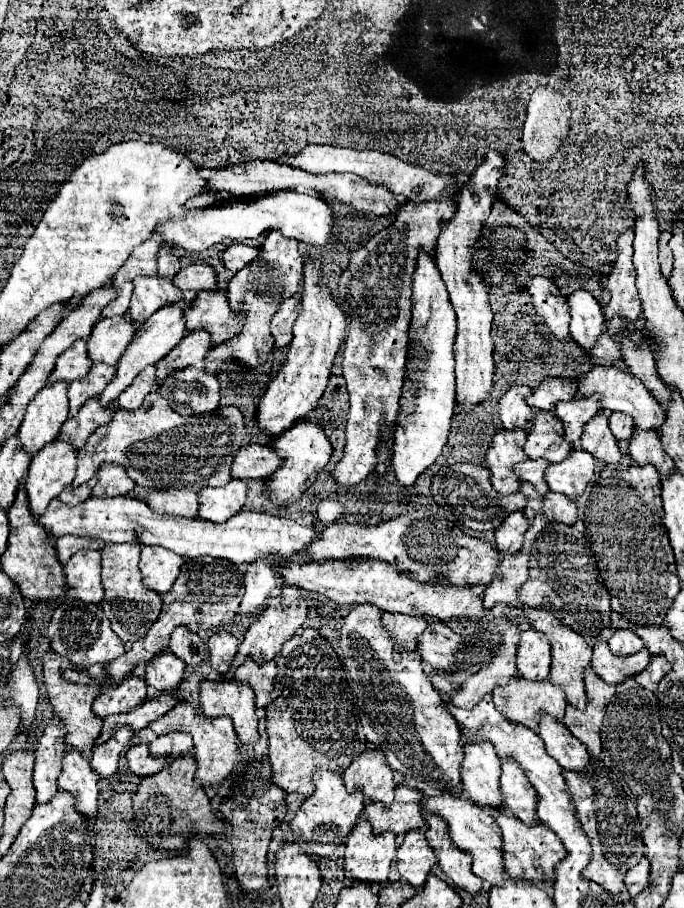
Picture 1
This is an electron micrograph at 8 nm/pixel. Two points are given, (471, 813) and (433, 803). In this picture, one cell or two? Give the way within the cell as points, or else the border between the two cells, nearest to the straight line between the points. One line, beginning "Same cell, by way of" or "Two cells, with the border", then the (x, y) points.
Same cell, by way of (452, 812)

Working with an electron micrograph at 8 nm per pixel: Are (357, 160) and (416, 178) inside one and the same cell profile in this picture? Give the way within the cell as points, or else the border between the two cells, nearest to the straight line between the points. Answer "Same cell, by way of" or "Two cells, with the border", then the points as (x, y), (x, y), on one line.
Same cell, by way of (385, 167)

